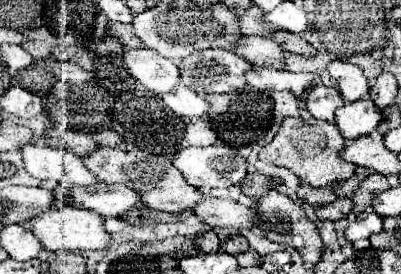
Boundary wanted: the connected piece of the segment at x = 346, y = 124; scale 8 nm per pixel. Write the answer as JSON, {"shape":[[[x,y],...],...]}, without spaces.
{"shape":[[[373,100],[345,102],[345,106],[337,108],[335,112],[335,124],[347,140],[355,140],[359,136],[371,134],[381,124],[381,120],[383,114],[373,104]]]}

